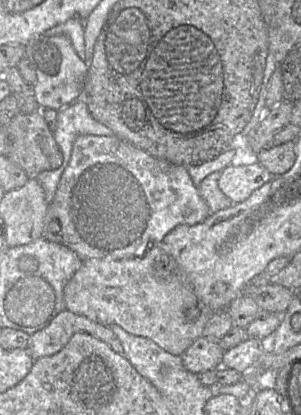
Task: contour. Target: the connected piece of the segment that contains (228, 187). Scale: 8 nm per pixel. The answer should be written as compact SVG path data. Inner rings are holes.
M258 162L239 166L230 164L221 171L218 186L236 204L248 199L272 178L272 174Z

